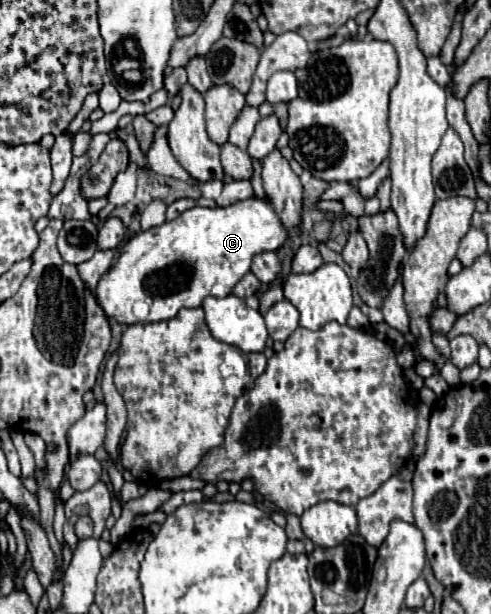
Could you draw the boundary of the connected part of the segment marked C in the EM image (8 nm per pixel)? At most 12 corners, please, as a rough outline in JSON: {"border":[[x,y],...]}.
{"border":[[267,199],[133,235],[95,289],[121,325],[229,295],[289,233]]}

